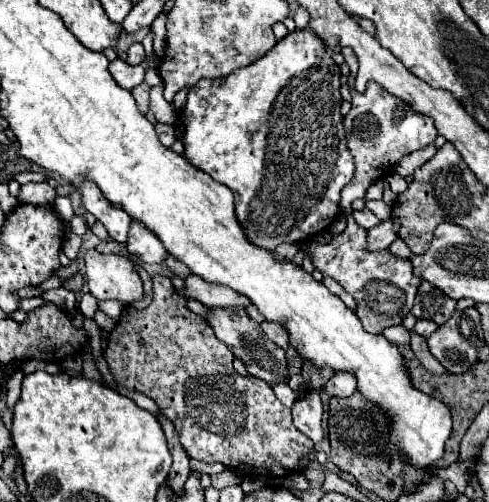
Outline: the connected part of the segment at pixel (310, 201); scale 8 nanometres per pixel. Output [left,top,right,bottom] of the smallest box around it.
[179,28,355,250]

